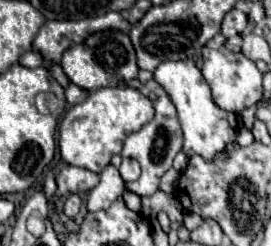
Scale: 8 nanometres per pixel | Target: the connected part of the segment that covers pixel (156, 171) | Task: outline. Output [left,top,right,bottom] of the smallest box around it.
[122,96,182,196]

